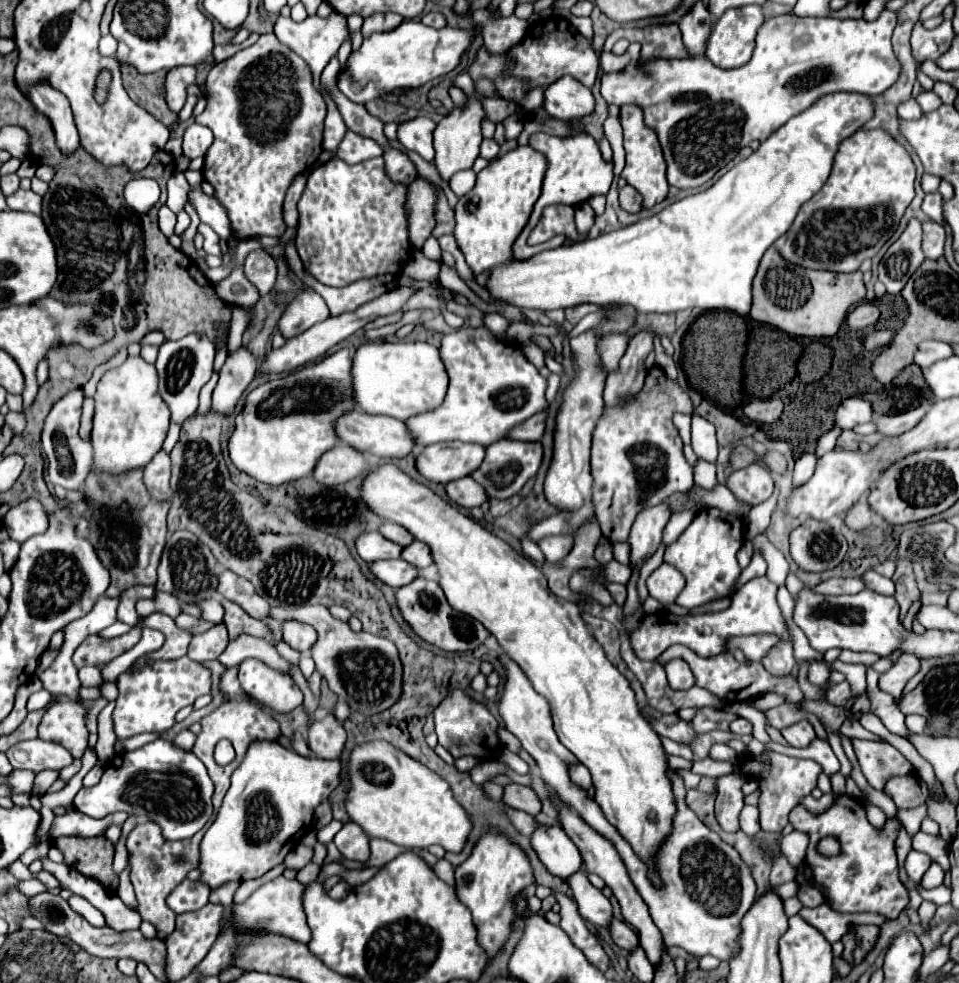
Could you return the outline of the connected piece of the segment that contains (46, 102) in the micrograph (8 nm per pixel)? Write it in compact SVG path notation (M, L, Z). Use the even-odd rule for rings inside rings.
M41 80L27 90L27 98L35 104L35 108L41 114L45 114L51 120L61 152L73 152L79 146L79 134L65 94L57 92L47 80Z

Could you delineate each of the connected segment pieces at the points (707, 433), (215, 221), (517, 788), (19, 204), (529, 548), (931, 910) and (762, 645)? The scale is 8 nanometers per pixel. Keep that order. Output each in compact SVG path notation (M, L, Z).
M691 414L691 446L695 454L707 462L717 460L717 438L715 428L701 416Z
M195 188L189 192L189 200L195 204L201 222L209 224L219 234L219 238L227 240L231 236L231 224L229 224L227 210L223 204L219 204L215 196L207 196L199 188Z
M507 784L503 802L507 806L523 810L523 812L527 812L531 816L535 816L541 810L541 802L539 802L537 794L529 786L521 786L521 784Z
M19 188L13 196L7 198L7 206L9 206L11 210L41 214L41 196L35 194L33 190L21 190L21 188Z
M525 536L525 538L521 540L521 544L523 544L523 552L525 552L525 556L529 556L529 559L537 563L542 564L545 562L544 554L535 542L531 542L531 540Z
M923 902L921 904L921 908L919 908L919 916L921 916L921 924L923 926L929 926L929 922L931 922L931 918L933 918L933 914L935 914L935 904L933 902Z
M751 634L745 638L727 638L725 648L729 648L729 650L741 648L741 650L745 650L745 658L759 662L769 652L769 648L775 646L779 640L781 638L775 634Z

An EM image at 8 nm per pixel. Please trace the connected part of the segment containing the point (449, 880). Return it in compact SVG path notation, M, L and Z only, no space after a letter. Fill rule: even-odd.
M441 859L435 866L433 866L433 870L435 870L435 874L446 882L447 884L451 884L451 886L455 886L455 878L454 878L454 867L451 865L449 861L446 859Z

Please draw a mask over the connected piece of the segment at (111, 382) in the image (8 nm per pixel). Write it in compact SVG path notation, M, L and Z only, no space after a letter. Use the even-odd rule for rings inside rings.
M127 356L127 360L107 370L95 392L93 414L93 466L99 472L123 474L127 470L145 468L147 462L161 450L165 432L169 430L171 412L157 392L155 364L145 362L141 356Z

